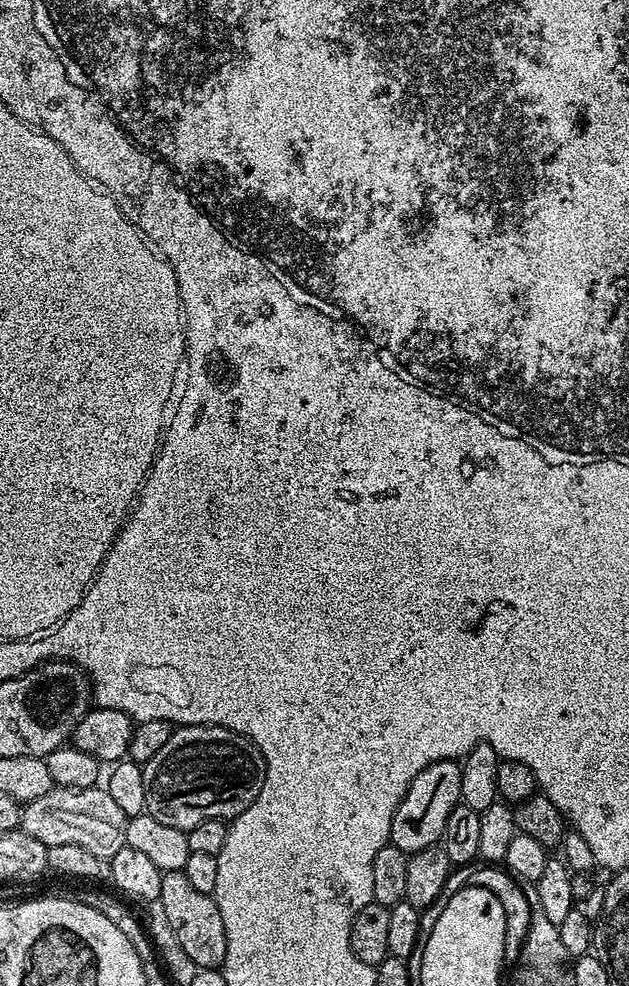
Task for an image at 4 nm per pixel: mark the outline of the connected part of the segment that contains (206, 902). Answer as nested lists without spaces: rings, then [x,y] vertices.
[[[182,870],[165,872],[158,907],[164,911],[161,912],[162,919],[170,926],[178,946],[186,950],[186,958],[190,958],[197,969],[219,969],[223,965],[226,958],[226,926],[222,926],[222,914],[218,914],[218,906],[212,896],[201,894]]]

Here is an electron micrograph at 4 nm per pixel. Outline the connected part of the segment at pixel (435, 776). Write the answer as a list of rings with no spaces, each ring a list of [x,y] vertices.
[[[455,760],[434,762],[410,782],[406,794],[401,798],[398,810],[394,810],[394,818],[390,826],[390,842],[398,850],[406,853],[426,850],[441,843],[446,818],[461,803],[462,774],[461,765]]]

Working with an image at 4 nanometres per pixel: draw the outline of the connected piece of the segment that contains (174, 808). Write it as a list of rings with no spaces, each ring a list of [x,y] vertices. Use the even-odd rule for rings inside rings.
[[[189,724],[180,726],[172,733],[172,737],[142,765],[144,781],[146,782],[146,812],[147,815],[158,818],[166,826],[174,826],[183,832],[189,832],[198,822],[222,820],[230,822],[246,806],[258,798],[264,781],[264,759],[247,736],[238,736],[235,732],[219,728],[213,724]]]

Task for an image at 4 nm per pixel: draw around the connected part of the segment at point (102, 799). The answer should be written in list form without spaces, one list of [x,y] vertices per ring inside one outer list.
[[[53,786],[42,798],[34,798],[23,805],[20,814],[20,828],[26,834],[38,838],[38,842],[47,844],[49,848],[54,846],[82,846],[82,850],[90,850],[90,854],[98,854],[98,858],[111,861],[118,850],[126,847],[126,826],[128,817],[122,814],[122,810],[110,798],[107,787],[95,788],[57,788]]]

